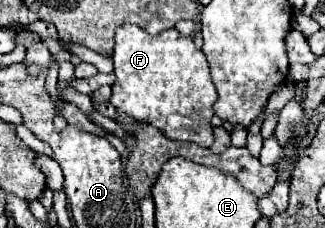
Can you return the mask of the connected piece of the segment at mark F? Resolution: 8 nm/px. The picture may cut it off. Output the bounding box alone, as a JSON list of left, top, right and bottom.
[110,23,218,147]

